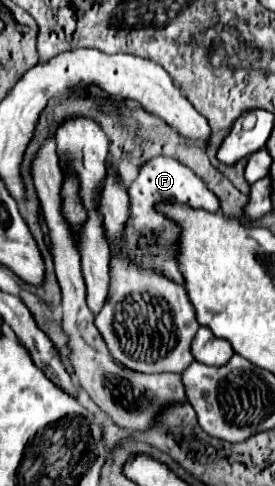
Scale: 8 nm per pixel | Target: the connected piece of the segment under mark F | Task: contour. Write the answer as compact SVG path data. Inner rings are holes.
M158 156L146 162L140 168L140 174L130 184L128 194L132 198L132 218L128 218L128 226L124 226L124 242L112 244L112 252L124 258L134 256L144 266L156 266L156 270L164 270L172 282L180 282L184 286L184 278L180 276L180 266L176 266L176 238L180 238L180 226L156 211L156 204L161 202L184 202L186 206L196 206L202 210L220 210L220 200L204 182L188 170L188 166L178 160Z

